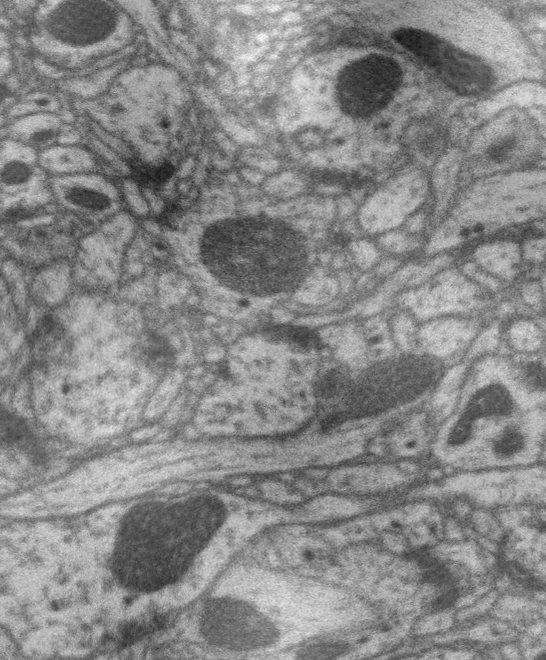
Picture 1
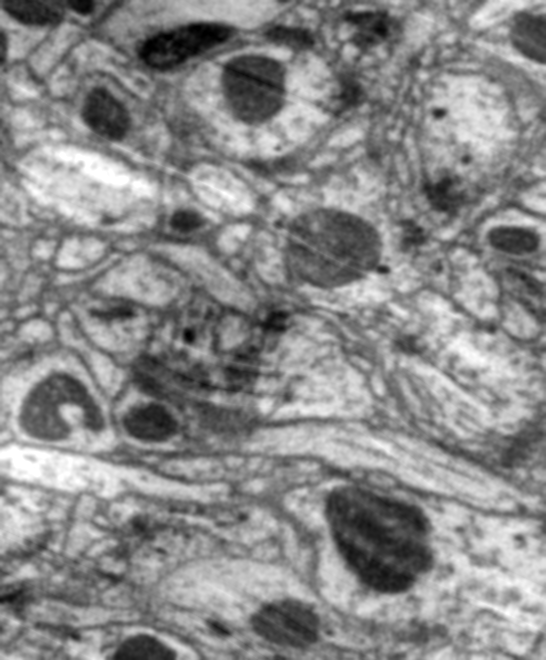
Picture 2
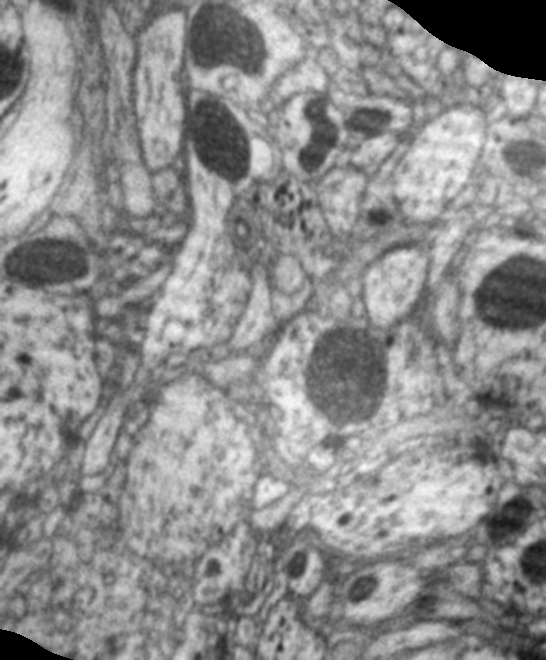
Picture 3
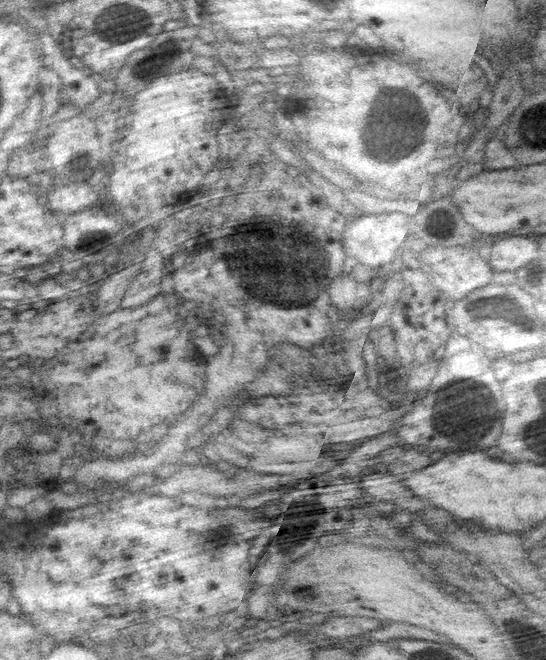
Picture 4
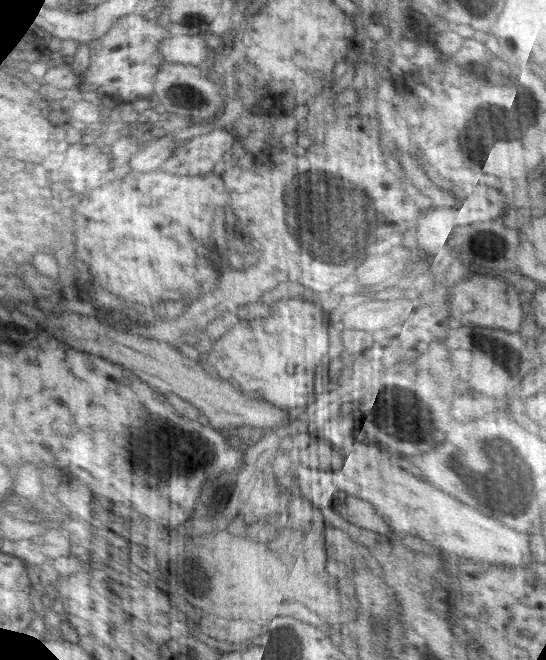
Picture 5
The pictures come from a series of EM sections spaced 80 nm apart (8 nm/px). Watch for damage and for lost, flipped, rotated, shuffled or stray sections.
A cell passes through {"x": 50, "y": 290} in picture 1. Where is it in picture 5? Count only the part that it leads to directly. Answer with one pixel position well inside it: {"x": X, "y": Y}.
{"x": 154, "y": 154}

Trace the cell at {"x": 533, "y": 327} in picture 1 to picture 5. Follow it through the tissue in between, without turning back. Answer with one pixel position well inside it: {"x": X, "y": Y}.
{"x": 545, "y": 411}

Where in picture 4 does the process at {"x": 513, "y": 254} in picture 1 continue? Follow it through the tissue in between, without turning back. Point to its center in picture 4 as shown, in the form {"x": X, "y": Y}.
{"x": 508, "y": 255}

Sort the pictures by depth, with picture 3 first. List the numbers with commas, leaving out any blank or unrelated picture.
3, 4, 5, 2, 1

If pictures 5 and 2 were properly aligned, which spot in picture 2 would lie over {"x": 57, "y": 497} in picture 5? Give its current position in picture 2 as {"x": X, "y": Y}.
{"x": 415, "y": 652}

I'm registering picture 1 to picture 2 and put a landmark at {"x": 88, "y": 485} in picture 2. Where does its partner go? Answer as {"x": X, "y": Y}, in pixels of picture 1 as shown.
{"x": 466, "y": 502}

